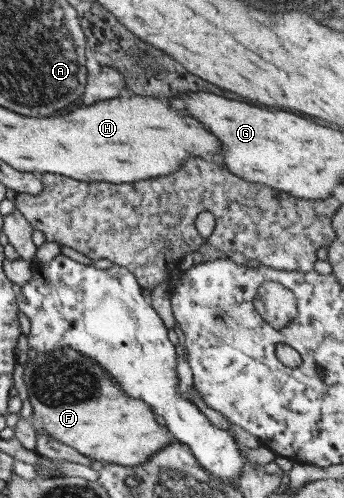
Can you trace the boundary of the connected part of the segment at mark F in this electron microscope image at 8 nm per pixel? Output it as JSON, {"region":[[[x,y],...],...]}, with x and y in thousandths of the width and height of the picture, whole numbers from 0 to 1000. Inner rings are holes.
{"region":[[[209,699],[108,707],[108,717],[84,721],[67,737],[67,759],[78,775],[84,807],[96,819],[93,853],[105,867],[145,871],[177,892],[218,900],[230,912],[270,926],[291,924],[297,930],[395,938],[491,890],[506,888],[497,886],[497,873],[485,873],[488,859],[451,845],[451,829],[430,811],[363,795],[340,779],[340,771],[328,771],[323,753],[291,731]]]}

